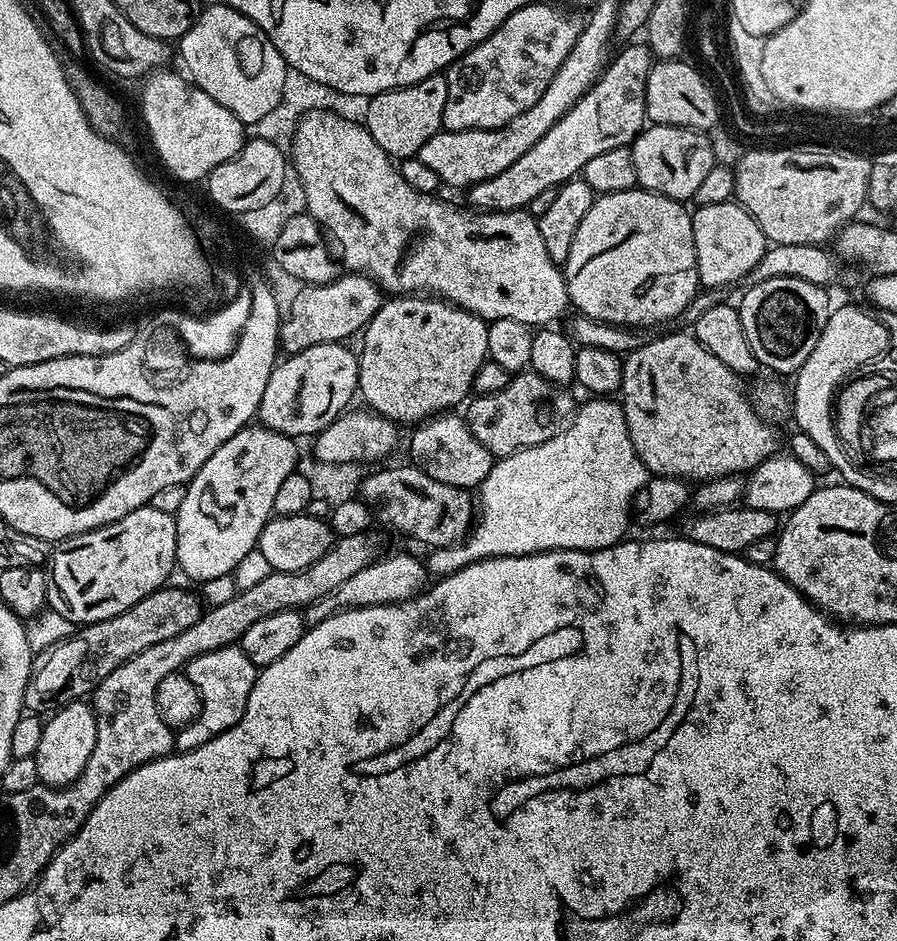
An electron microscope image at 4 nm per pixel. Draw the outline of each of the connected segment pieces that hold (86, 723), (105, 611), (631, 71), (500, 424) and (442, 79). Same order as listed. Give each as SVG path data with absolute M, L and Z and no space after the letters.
M73 700L63 708L57 708L44 720L42 739L38 741L36 765L40 784L49 788L64 788L73 784L86 770L86 762L90 762L90 754L96 741L96 714L91 703L84 700Z
M145 506L126 514L120 520L103 524L100 528L92 528L77 536L55 541L52 556L46 565L48 578L47 607L62 614L75 626L102 622L106 618L114 618L134 602L142 602L146 594L156 592L169 583L168 575L176 562L176 517L171 512L154 510Z
M636 42L625 43L628 45L613 60L611 57L588 93L561 120L554 122L554 126L550 126L550 130L546 130L546 134L542 134L542 138L538 138L538 142L534 142L534 146L530 146L530 150L526 150L526 154L522 154L522 158L514 162L514 166L509 166L507 170L502 170L502 174L494 178L486 178L467 189L466 196L469 200L467 203L473 209L489 212L515 212L527 209L528 203L541 190L550 186L559 188L567 180L583 173L586 162L590 162L590 158L602 154L605 150L627 148L631 145L646 127L646 82L654 63L654 57L648 51L647 43L632 43Z
M531 370L515 373L505 388L494 394L476 396L467 405L470 434L474 434L474 438L478 438L478 442L496 458L538 446L554 438L571 421L578 404L572 401L568 391L567 387L552 384Z
M437 74L405 88L386 90L371 97L362 123L370 138L382 146L384 153L393 161L401 162L415 157L422 146L426 146L426 142L430 142L430 138L444 128L442 110L446 110L446 75Z

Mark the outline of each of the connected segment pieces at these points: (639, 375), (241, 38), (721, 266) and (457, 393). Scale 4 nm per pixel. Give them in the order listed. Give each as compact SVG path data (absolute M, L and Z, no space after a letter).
M672 332L669 336L660 336L649 339L648 343L643 344L638 350L627 353L624 360L624 377L622 378L622 386L619 395L624 396L622 399L622 407L624 417L626 418L626 426L630 434L630 442L634 446L634 450L638 454L638 458L642 458L642 462L648 467L652 476L679 476L682 480L689 482L707 482L714 480L719 476L735 476L737 474L747 474L753 468L757 468L763 460L777 455L782 440L776 437L776 432L771 428L769 421L758 411L755 404L752 403L749 393L744 392L741 377L731 372L726 366L722 366L722 362L718 362L718 358L714 358L714 354L710 354L706 350L706 346L702 346L696 341L695 335L684 332Z
M223 2L203 9L190 30L180 37L178 47L193 85L225 106L246 126L266 119L287 91L288 67L277 47L252 19Z
M735 202L699 205L692 212L692 229L700 282L708 290L721 290L727 284L743 281L770 247L770 241L764 237L756 219Z
M396 294L385 299L381 303L380 309L370 318L370 322L362 329L364 336L364 349L358 352L358 396L364 399L369 409L380 416L385 416L388 420L393 420L397 426L415 426L430 416L439 416L449 410L455 409L455 404L463 405L469 399L472 392L474 374L484 365L488 359L488 324L482 317L476 316L473 312L467 312L465 308L458 308L455 304L449 304L447 300L433 298L428 294Z

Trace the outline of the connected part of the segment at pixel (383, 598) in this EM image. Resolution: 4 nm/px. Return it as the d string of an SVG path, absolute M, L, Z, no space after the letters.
M396 552L393 556L381 555L379 558L367 564L358 574L352 578L346 578L338 590L334 590L326 598L308 605L306 620L309 625L317 624L319 620L325 620L333 616L335 612L342 612L349 608L369 608L379 604L401 604L403 600L410 600L413 596L419 596L424 591L430 580L430 573L425 561L408 552Z

